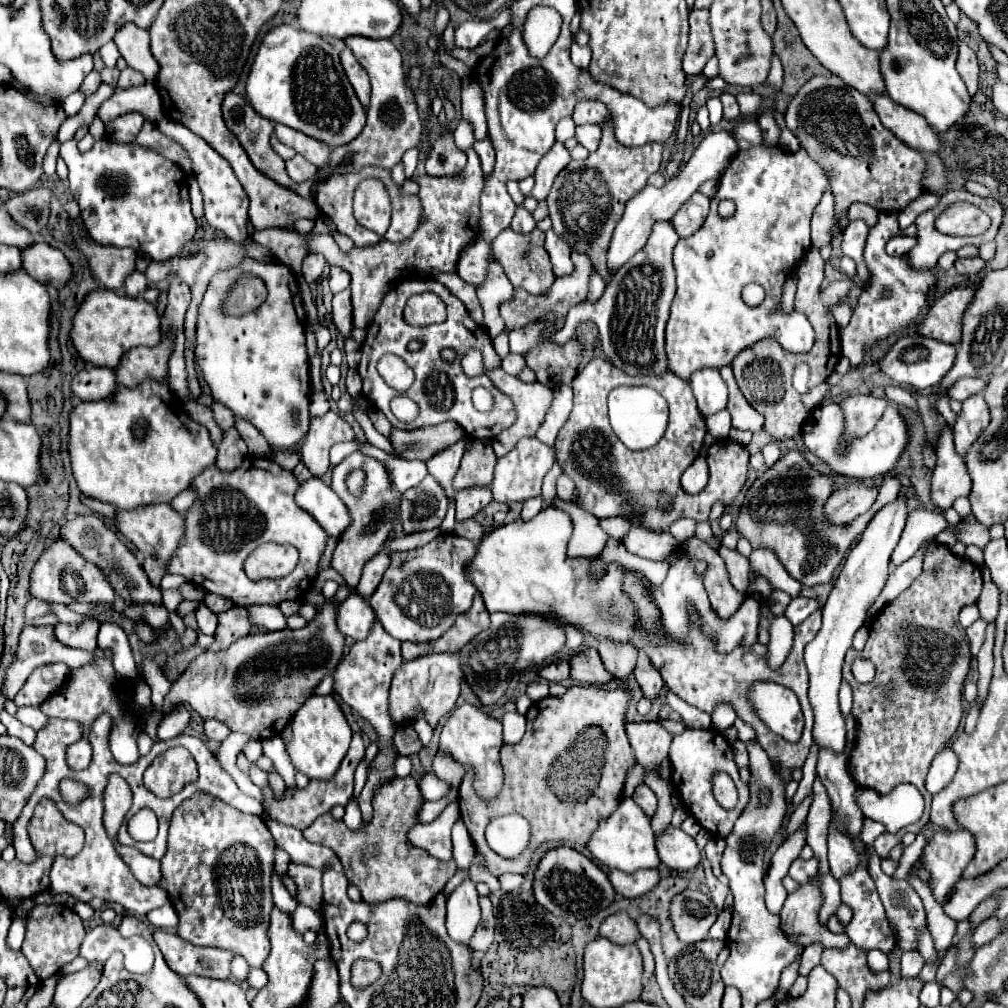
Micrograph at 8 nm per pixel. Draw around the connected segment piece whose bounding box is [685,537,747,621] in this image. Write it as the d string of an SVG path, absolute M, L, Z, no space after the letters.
M691 537L685 543L685 549L689 549L689 557L701 557L709 565L709 573L705 573L705 587L709 593L711 609L719 619L729 619L747 599L745 593L739 593L731 581L729 573L725 569L725 563L717 551L713 551L705 541L699 541L697 537Z

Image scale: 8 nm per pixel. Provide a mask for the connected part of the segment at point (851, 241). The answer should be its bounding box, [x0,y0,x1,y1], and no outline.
[843,221,869,287]

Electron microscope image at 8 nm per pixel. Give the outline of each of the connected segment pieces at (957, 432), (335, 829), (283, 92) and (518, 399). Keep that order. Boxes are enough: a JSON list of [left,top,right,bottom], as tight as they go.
[[953,393,989,457],[303,775,455,905],[247,25,365,147],[487,367,553,457]]

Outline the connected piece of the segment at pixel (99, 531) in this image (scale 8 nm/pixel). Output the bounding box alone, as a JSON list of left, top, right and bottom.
[59,515,161,605]

